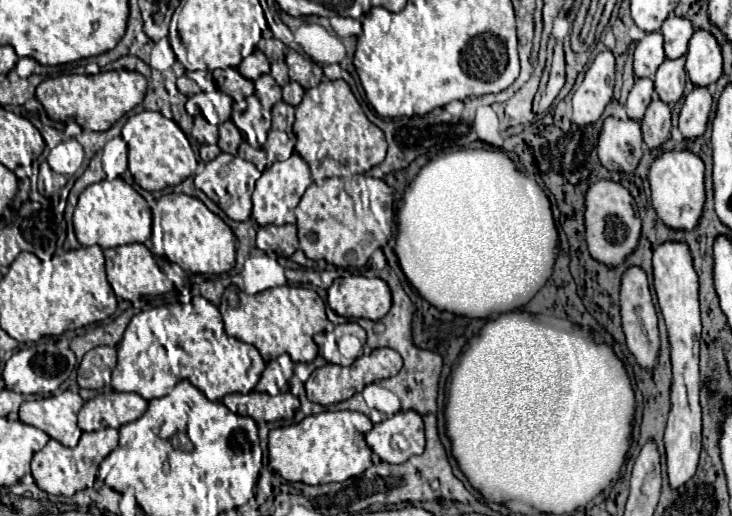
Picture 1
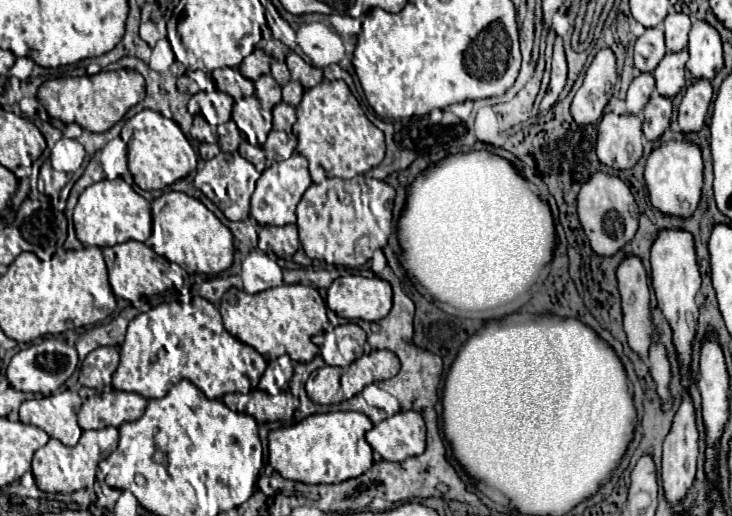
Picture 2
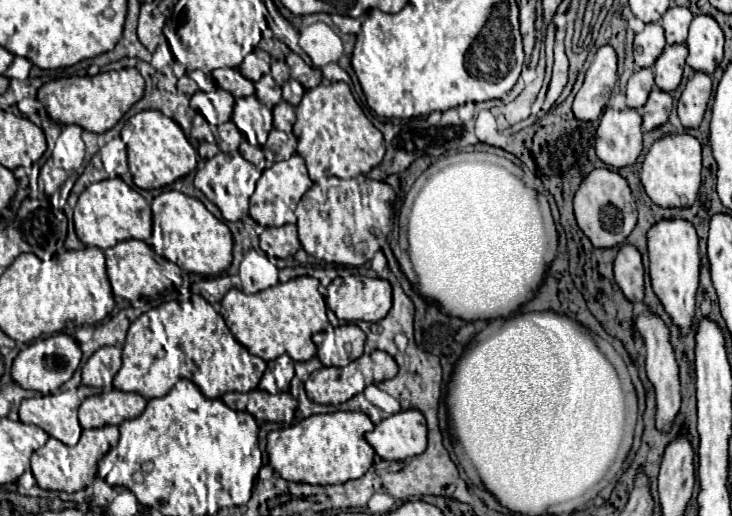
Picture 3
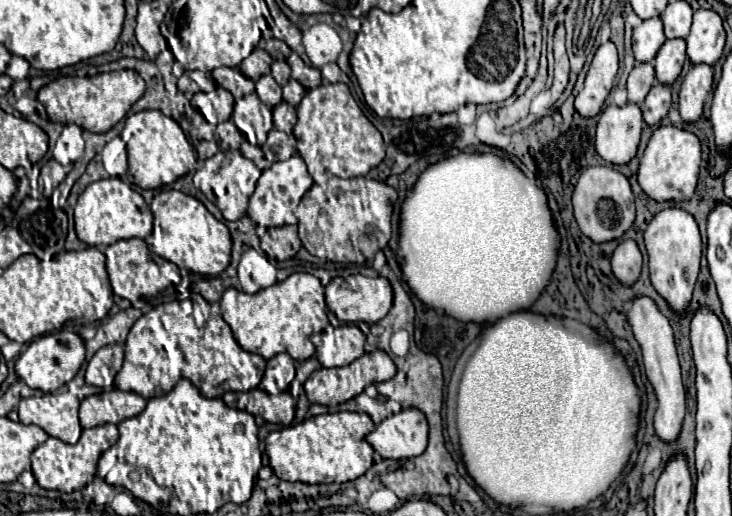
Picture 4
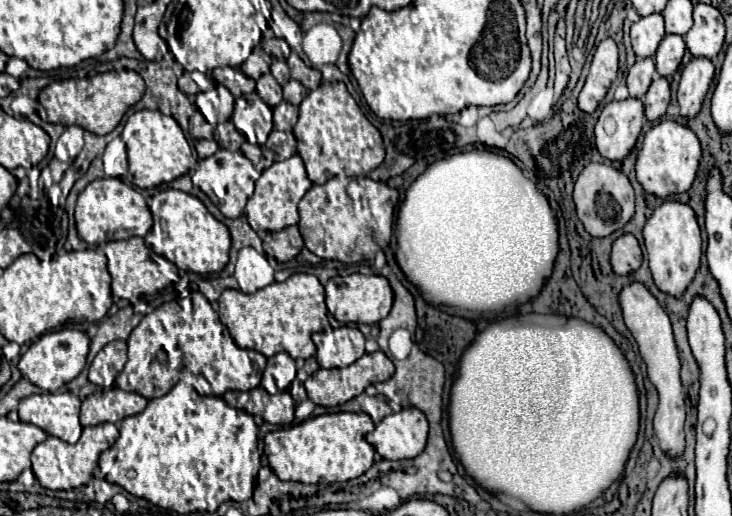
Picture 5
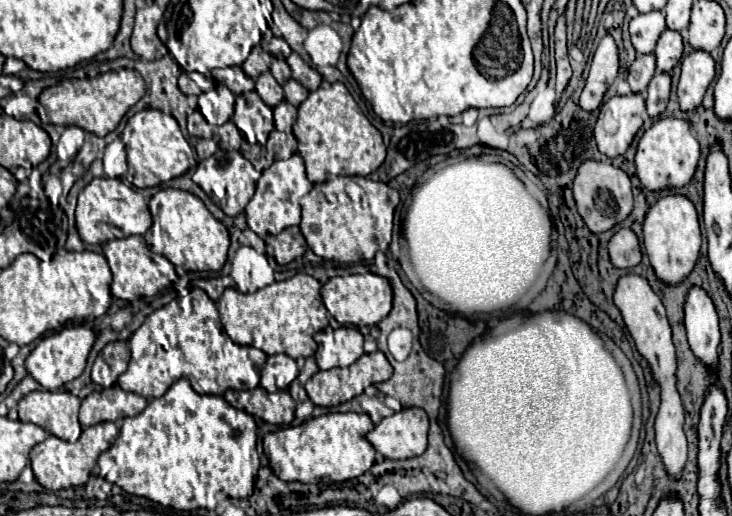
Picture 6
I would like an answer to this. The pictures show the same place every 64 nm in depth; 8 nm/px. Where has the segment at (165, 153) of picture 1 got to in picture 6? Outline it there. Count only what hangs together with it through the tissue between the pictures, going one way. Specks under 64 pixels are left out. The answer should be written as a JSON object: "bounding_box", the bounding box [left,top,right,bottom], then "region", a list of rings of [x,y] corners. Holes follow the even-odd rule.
{"bounding_box":[122,110,192,188],"region":[[[140,110],[124,126],[122,142],[128,152],[128,174],[136,188],[150,188],[172,178],[178,178],[190,170],[192,148],[180,132],[178,122],[160,110]]]}

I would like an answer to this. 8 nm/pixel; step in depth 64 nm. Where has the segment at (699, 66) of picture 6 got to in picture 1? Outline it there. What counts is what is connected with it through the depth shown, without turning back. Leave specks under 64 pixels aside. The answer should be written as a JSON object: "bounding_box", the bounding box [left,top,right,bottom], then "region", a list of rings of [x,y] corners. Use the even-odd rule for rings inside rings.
{"bounding_box":[680,88,712,140],"region":[[[694,88],[682,106],[680,112],[680,134],[684,140],[696,140],[704,134],[708,126],[708,116],[712,110],[712,96],[708,88]]]}

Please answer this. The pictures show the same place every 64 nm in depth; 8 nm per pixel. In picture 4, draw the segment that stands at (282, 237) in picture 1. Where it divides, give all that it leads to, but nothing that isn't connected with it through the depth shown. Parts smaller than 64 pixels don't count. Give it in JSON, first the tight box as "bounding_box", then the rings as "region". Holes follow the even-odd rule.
{"bounding_box":[260,226,302,260],"region":[[[296,226],[268,228],[260,238],[260,247],[271,259],[288,260],[302,248],[298,228]]]}

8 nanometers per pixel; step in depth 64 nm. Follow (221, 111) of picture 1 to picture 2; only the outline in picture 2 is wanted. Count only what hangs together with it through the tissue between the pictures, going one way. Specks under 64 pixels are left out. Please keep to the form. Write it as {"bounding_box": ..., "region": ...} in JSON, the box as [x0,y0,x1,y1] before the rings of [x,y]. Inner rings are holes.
{"bounding_box":[208,92,232,122],"region":[[[212,92],[208,94],[208,98],[216,104],[216,112],[220,116],[220,122],[230,120],[230,112],[232,112],[232,98],[224,92]]]}

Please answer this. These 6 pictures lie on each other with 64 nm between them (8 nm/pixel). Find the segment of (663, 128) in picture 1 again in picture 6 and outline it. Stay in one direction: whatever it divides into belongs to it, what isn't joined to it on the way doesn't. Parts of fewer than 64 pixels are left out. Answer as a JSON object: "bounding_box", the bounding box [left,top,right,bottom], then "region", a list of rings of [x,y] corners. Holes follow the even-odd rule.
{"bounding_box":[646,72,670,118],"region":[[[656,72],[646,90],[646,110],[652,118],[660,116],[666,110],[670,96],[670,74]]]}

